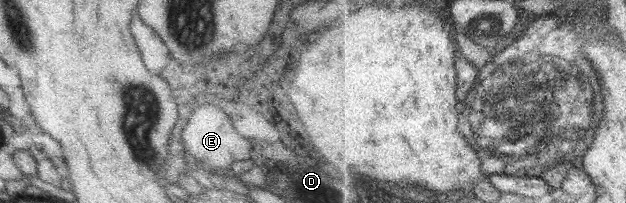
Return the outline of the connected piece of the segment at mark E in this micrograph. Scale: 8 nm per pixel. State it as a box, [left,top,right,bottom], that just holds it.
[180,106,254,171]

